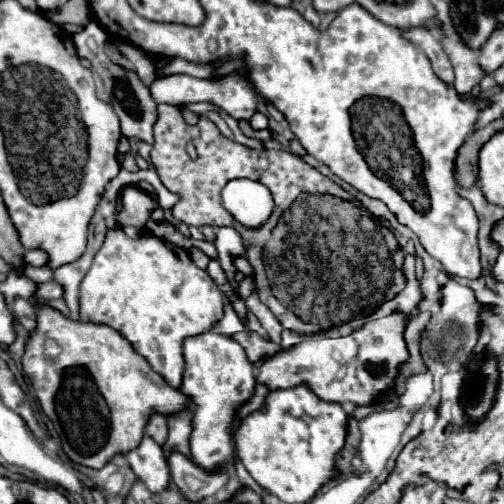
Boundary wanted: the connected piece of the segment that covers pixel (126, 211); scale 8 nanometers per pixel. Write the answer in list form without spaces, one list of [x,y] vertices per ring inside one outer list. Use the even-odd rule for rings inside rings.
[[[136,186],[125,188],[121,204],[123,204],[123,210],[117,216],[119,226],[135,226],[135,228],[145,228],[145,222],[149,220],[151,212],[157,206],[155,198],[151,198]]]

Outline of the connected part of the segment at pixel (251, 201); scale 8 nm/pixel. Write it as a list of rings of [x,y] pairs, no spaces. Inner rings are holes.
[[[231,180],[225,184],[223,206],[247,228],[261,226],[273,212],[269,188],[255,180]]]

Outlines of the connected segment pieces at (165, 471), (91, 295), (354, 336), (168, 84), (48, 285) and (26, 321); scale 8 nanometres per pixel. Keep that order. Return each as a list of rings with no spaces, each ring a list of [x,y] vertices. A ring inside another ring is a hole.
[[[145,436],[135,450],[125,454],[125,458],[135,476],[145,482],[149,492],[161,494],[163,490],[167,490],[171,482],[169,464],[163,454],[163,448],[157,442],[153,442],[153,438]]]
[[[121,228],[109,230],[105,244],[97,252],[91,270],[81,282],[81,320],[107,324],[119,330],[119,334],[131,342],[135,352],[139,352],[173,388],[179,388],[183,378],[183,340],[187,336],[209,332],[213,324],[223,318],[223,304],[225,298],[221,290],[205,270],[195,266],[187,250],[175,248],[153,234],[143,234],[133,240],[125,236]]]
[[[393,312],[385,318],[363,324],[343,338],[305,338],[301,344],[263,362],[257,370],[257,382],[267,384],[269,390],[307,384],[325,402],[371,406],[379,394],[393,392],[399,366],[409,360],[407,342],[403,338],[407,320],[407,314]]]
[[[183,74],[163,76],[153,82],[151,94],[153,94],[155,102],[173,104],[173,106],[181,106],[181,104],[189,104],[189,102],[211,102],[217,108],[225,110],[235,120],[251,120],[251,116],[257,112],[257,94],[249,86],[249,82],[239,74],[221,78],[221,80],[199,80],[199,78],[191,78],[191,76],[183,76]]]
[[[45,282],[45,284],[39,284],[39,292],[35,294],[35,302],[47,302],[47,300],[53,300],[53,298],[61,298],[63,296],[63,290],[61,290],[61,284],[57,282]]]
[[[15,298],[15,302],[13,302],[13,314],[15,314],[15,318],[17,318],[29,332],[35,330],[37,316],[35,316],[33,304],[31,304],[29,300],[25,300],[25,298]]]

